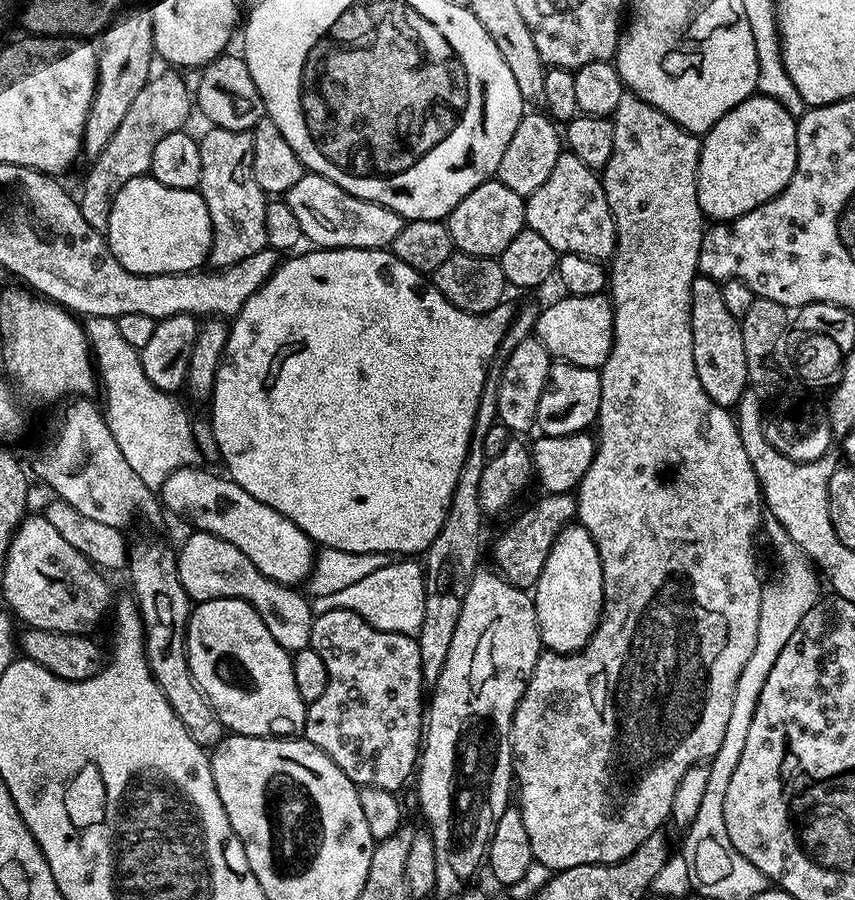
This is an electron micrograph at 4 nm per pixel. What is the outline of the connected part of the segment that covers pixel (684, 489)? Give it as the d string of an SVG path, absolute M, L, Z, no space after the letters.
M625 94L625 95L624 95L624 97L622 97L622 98L621 98L621 99L620 99L620 101L619 101L619 102L618 102L618 106L617 106L617 107L616 107L616 110L615 110L615 112L613 112L613 113L612 113L612 115L611 115L611 117L610 117L610 119L611 119L611 122L612 122L612 125L613 125L613 126L614 126L614 154L610 154L610 162L609 162L609 163L608 163L608 164L607 164L607 166L606 166L606 167L605 167L605 168L603 168L603 170L602 170L602 179L603 179L603 181L604 181L604 193L605 193L605 194L606 194L606 202L607 202L607 203L608 203L608 205L609 205L609 206L610 206L610 210L611 210L611 211L612 211L612 217L613 217L613 218L614 218L614 222L615 222L615 223L616 223L616 251L615 251L615 252L613 252L613 253L612 253L612 255L611 255L611 257L610 257L610 275L609 275L609 278L608 278L608 288L609 288L609 289L610 289L610 299L611 299L611 301L612 301L612 313L613 313L613 314L614 314L614 334L613 334L613 335L612 335L612 349L611 349L611 350L610 350L610 354L609 354L609 355L608 355L608 357L607 357L607 358L606 358L606 362L605 362L605 363L604 363L604 366L603 366L603 368L601 368L601 369L599 369L599 373L600 373L600 381L601 381L601 382L602 382L602 398L601 398L601 399L600 399L600 417L598 417L598 418L597 418L597 419L596 419L596 423L595 423L595 425L594 425L594 435L595 435L595 438L596 438L596 453L595 453L595 454L594 454L594 462L590 462L590 470L586 470L586 474L585 474L585 475L584 475L584 477L583 477L583 478L582 478L582 482L581 482L581 483L580 483L580 487L579 487L579 488L577 488L577 489L576 489L576 491L575 491L575 493L574 493L574 495L575 495L575 497L576 497L576 515L577 515L577 517L578 517L578 522L579 522L579 523L580 523L580 525L581 525L581 526L583 526L583 528L585 528L585 530L587 530L587 532L588 532L588 533L589 533L589 534L590 534L590 538L594 538L594 546L595 546L595 547L596 547L596 549L597 549L597 550L598 550L598 554L599 554L599 555L600 555L600 561L601 561L601 562L602 562L602 578L603 578L603 579L604 579L604 609L603 609L603 610L602 610L602 614L601 614L601 615L600 615L600 625L599 625L599 626L597 626L597 628L596 628L596 629L595 629L595 630L594 630L594 634L593 634L593 635L592 635L592 637L591 637L591 638L590 638L590 642L589 642L589 643L588 643L588 645L587 645L587 646L586 646L586 647L584 647L584 648L582 648L582 649L580 649L580 651L579 651L579 652L565 652L565 653L563 653L563 654L561 654L561 653L559 653L559 652L550 652L550 651L547 651L547 650L544 650L544 651L541 651L541 654L540 654L540 657L539 657L539 658L538 658L538 662L537 662L537 663L536 663L536 665L535 665L535 666L534 666L534 670L533 670L533 671L532 671L532 673L531 673L531 674L530 674L530 678L529 678L529 679L528 679L528 685L527 685L527 686L526 686L526 690L525 690L525 691L524 691L524 693L523 693L523 694L522 694L522 698L521 698L521 699L520 699L520 701L519 701L519 702L518 702L518 706L517 706L517 707L516 707L516 709L515 709L515 710L514 710L514 714L513 714L513 715L512 715L512 766L513 766L513 769L514 769L514 784L515 784L515 787L516 787L516 788L517 788L517 789L518 789L518 796L519 796L519 792L520 792L520 802L518 802L518 809L519 809L519 812L520 812L520 813L521 813L521 814L522 814L522 822L523 822L523 824L525 824L525 825L526 825L526 835L528 835L528 836L529 836L529 837L530 837L530 850L531 850L531 851L532 851L532 859L533 859L533 861L535 861L535 863L538 863L538 864L541 864L541 865L542 865L542 866L546 866L546 867L547 867L547 868L548 868L548 869L549 869L549 870L551 870L551 871L552 871L552 872L553 872L553 873L557 873L557 872L561 872L561 871L562 871L562 870L566 870L566 869L567 869L567 868L573 868L573 867L574 867L574 866L586 866L586 865L587 865L587 864L613 864L613 863L614 863L614 862L618 862L618 861L619 861L619 860L624 860L624 859L626 859L626 858L627 858L627 857L628 857L628 856L629 856L629 855L630 855L630 854L634 854L634 850L638 850L638 846L642 846L642 842L646 842L646 838L650 838L650 834L654 834L654 833L655 833L655 832L659 832L659 831L661 831L661 829L663 829L663 828L664 828L664 827L665 827L665 826L664 826L664 825L663 825L663 824L664 824L664 822L665 822L665 824L666 824L666 821L667 821L667 820L668 820L668 819L669 819L669 816L670 816L670 814L671 814L671 802L673 802L673 801L674 801L674 792L675 792L675 790L676 790L676 789L678 789L678 784L679 784L679 782L681 782L681 780L682 780L682 776L683 776L683 775L684 775L684 774L686 774L686 770L690 770L690 768L691 768L691 767L693 767L693 766L694 766L694 765L696 765L696 764L703 764L703 763L705 763L705 762L708 762L708 761L711 761L711 758L712 758L712 756L713 756L713 755L714 755L714 754L718 754L718 746L722 746L722 737L724 737L724 736L725 736L725 735L726 735L726 725L727 725L727 723L728 723L728 720L729 720L729 718L730 718L730 706L731 706L731 705L732 705L732 703L734 703L734 686L738 686L738 674L742 674L742 666L746 666L746 661L748 661L748 660L749 660L749 658L750 658L750 654L754 654L754 642L758 642L758 614L759 614L759 613L760 613L760 589L761 589L761 587L762 587L762 579L761 579L761 580L760 580L760 576L759 576L759 574L758 574L758 573L756 573L756 552L755 552L755 550L754 550L754 549L752 549L752 539L754 539L754 538L755 538L755 536L756 536L756 531L758 531L758 530L759 530L759 528L760 528L760 508L761 508L761 512L762 512L762 489L761 489L761 487L760 487L760 480L759 480L759 478L757 478L757 477L756 477L756 475L755 475L755 474L754 474L754 466L753 466L753 465L752 465L752 463L751 463L751 462L750 462L750 454L746 454L746 446L742 446L742 438L741 438L741 437L740 437L740 428L739 428L739 427L738 427L738 426L737 426L737 425L736 425L736 421L735 421L735 419L734 419L734 416L733 416L733 413L732 413L732 412L731 412L731 411L729 411L729 409L726 409L726 408L723 408L723 407L722 407L722 406L718 406L718 405L717 405L717 404L715 404L715 403L714 403L714 402L713 402L713 400L712 400L712 399L711 399L711 398L710 398L710 394L706 394L706 390L702 390L702 382L698 382L698 370L697 370L697 369L696 369L696 367L695 367L695 366L694 366L694 350L693 350L693 349L692 349L692 303L691 303L691 302L690 302L690 294L691 294L691 293L692 293L692 283L693 283L693 282L694 282L694 278L695 278L695 277L696 277L696 275L698 275L698 254L699 254L699 253L700 253L700 251L701 251L701 250L702 250L702 242L703 242L703 241L704 241L704 233L705 233L705 231L706 231L706 217L705 217L705 214L704 214L704 212L703 212L703 211L702 211L702 209L701 209L701 208L700 208L700 203L699 203L699 202L698 202L698 190L697 190L697 189L696 189L696 175L697 175L697 174L698 174L698 162L699 162L699 161L700 161L700 146L701 146L701 143L702 143L702 140L701 140L701 137L700 137L700 136L699 136L699 135L697 135L697 133L694 133L694 132L688 132L688 131L687 131L687 130L685 130L685 129L684 129L684 128L683 128L683 127L682 127L682 126L678 126L678 125L677 125L677 124L675 124L675 122L674 122L674 121L672 121L672 120L671 120L671 119L670 119L670 118L666 118L666 114L662 114L662 110L658 110L658 109L657 109L657 108L655 108L655 107L654 107L654 106L650 106L650 105L649 105L649 104L648 104L648 103L647 103L647 102L645 102L645 100L643 100L643 99L642 99L642 98L638 98L638 97L637 97L637 96L634 96L634 95L631 95L631 94Z

